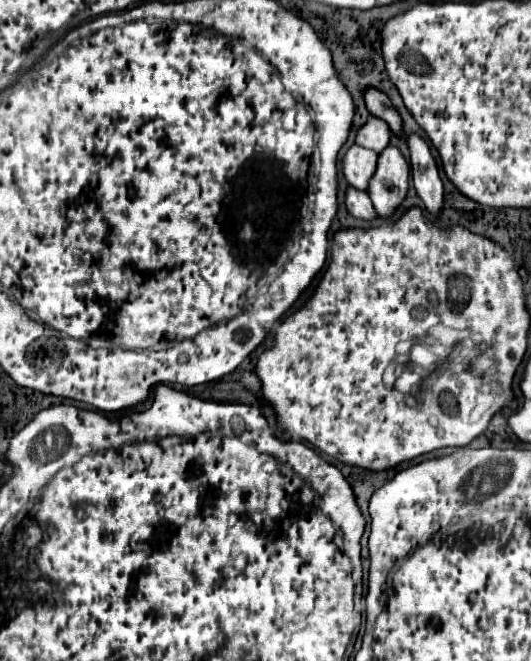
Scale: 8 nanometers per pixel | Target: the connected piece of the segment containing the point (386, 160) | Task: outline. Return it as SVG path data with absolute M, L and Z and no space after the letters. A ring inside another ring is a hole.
M387 145L377 159L377 169L369 179L369 197L379 215L391 215L407 195L409 165L395 145Z

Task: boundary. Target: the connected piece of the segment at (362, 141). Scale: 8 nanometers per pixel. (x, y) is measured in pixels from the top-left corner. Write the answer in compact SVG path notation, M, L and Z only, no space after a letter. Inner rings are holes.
M369 115L367 121L359 127L355 141L367 149L375 149L375 153L379 153L379 149L383 149L383 145L389 143L389 125L379 119Z

